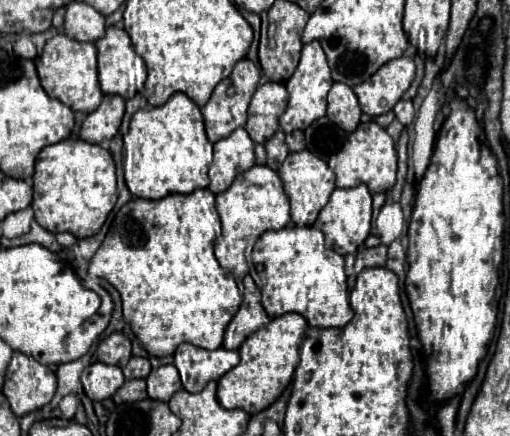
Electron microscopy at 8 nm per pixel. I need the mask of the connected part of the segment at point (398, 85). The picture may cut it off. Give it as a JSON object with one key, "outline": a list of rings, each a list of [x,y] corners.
{"outline":[[[400,56],[384,64],[374,76],[354,88],[360,108],[368,116],[380,116],[394,108],[394,104],[408,90],[414,80],[414,62],[410,56]]]}

